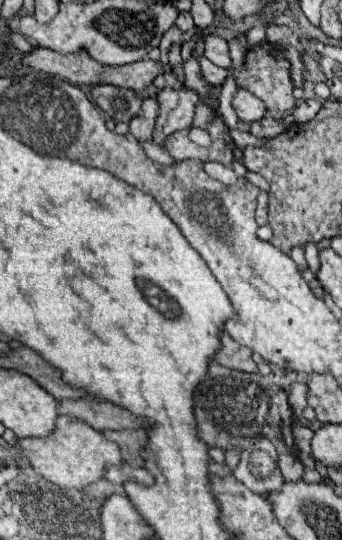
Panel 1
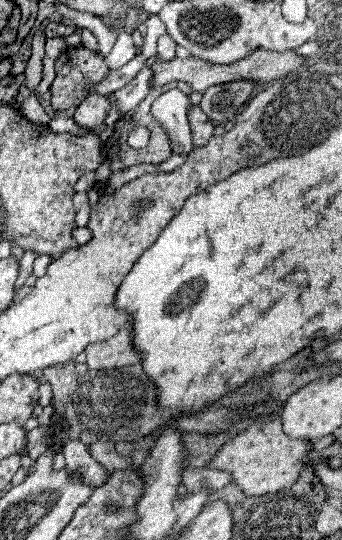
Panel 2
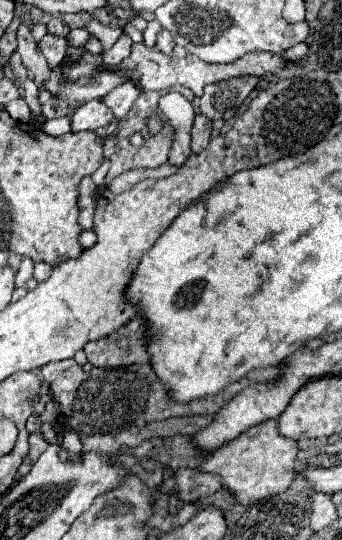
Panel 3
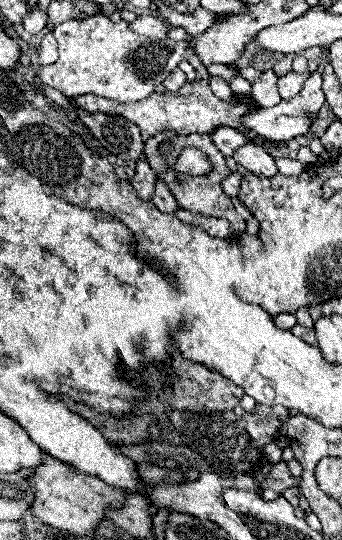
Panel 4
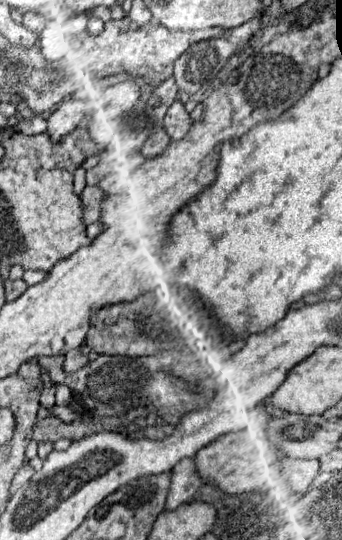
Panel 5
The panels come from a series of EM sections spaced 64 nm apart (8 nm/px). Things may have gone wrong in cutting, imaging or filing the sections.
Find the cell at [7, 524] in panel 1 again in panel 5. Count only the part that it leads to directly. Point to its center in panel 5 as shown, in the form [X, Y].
[300, 474]

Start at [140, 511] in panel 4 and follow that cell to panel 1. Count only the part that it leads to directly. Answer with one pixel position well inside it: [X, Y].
[118, 475]

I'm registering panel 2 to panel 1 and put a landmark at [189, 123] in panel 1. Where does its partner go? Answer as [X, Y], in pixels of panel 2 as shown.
[152, 123]

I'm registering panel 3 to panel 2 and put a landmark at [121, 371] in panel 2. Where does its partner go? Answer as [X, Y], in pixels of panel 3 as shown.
[121, 371]

